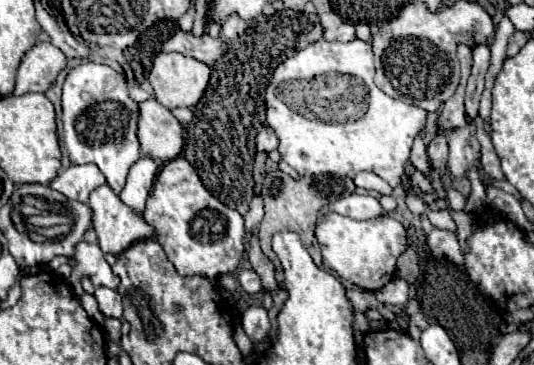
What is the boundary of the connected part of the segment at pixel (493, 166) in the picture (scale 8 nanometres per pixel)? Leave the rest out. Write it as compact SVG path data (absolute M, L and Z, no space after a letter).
M480 115L475 118L475 123L477 127L476 136L481 145L481 165L484 172L488 176L492 176L494 180L504 180L504 174L500 170L500 158L498 158L498 154L494 150L490 135L484 129Z

